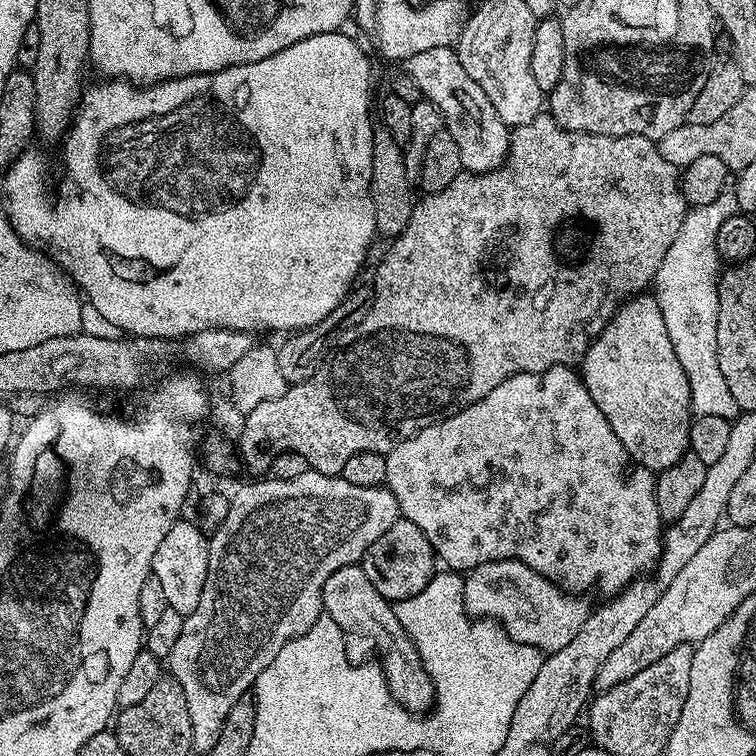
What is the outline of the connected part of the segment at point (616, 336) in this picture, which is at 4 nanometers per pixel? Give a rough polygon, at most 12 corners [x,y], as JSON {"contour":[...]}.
{"contour":[[655,295],[634,296],[582,379],[639,467],[689,451],[690,382]]}

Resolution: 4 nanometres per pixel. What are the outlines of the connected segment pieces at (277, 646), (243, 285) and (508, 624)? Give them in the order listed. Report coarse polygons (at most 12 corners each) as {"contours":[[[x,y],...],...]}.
{"contours":[[[256,478],[166,657],[206,754],[401,519],[386,486]],[[340,30],[85,87],[4,176],[106,323],[291,334],[378,236]],[[521,560],[464,576],[469,616],[562,650],[590,611]]]}

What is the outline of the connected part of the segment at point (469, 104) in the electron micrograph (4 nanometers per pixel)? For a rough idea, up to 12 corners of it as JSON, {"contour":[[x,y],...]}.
{"contour":[[455,47],[427,52],[429,97],[442,99],[466,172],[508,159],[510,128]]}

